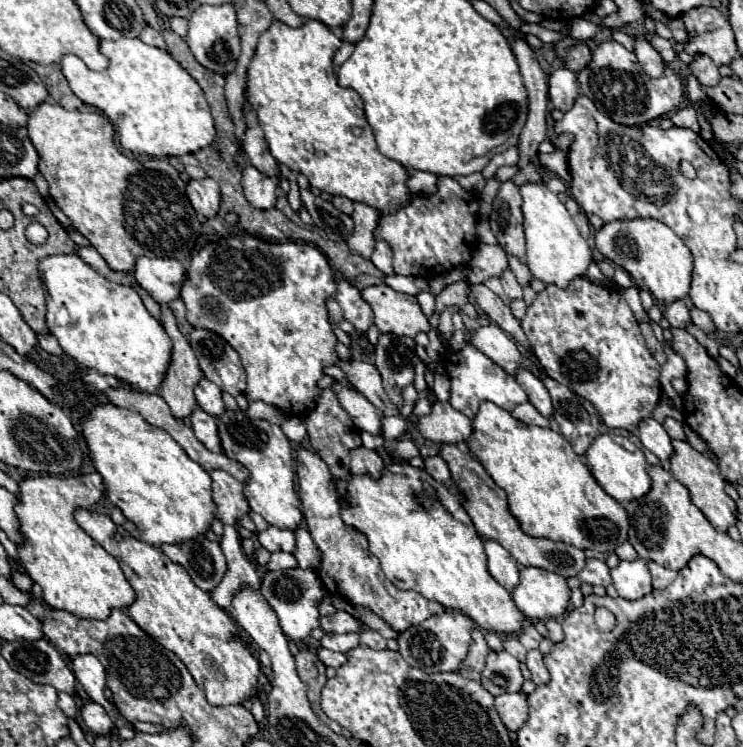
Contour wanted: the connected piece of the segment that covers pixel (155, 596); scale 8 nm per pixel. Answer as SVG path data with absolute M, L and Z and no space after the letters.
M90 509L74 511L76 523L100 543L122 567L136 599L126 607L130 619L188 667L190 675L204 689L210 705L236 705L256 693L260 665L246 643L238 637L236 623L220 609L206 591L198 589L182 565L172 563L160 547L134 539L124 527L114 525L110 517Z

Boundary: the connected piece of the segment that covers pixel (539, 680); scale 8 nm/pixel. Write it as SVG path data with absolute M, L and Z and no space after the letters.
M532 649L532 651L528 651L528 655L526 655L526 667L530 669L530 673L532 673L532 681L534 681L536 685L544 685L544 683L548 683L550 675L548 675L548 669L546 669L546 665L544 665L544 661L542 661L542 653L540 653L540 649Z

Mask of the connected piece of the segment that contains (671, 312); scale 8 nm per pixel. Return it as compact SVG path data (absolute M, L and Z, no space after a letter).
M682 299L668 303L664 317L670 321L672 327L680 327L680 329L684 329L690 323L690 313L688 313L688 307L684 305Z

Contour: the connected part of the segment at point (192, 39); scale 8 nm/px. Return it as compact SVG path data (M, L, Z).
M200 5L192 15L190 15L190 25L188 25L188 35L186 43L194 55L194 59L220 75L228 75L234 71L234 65L240 57L240 37L236 29L236 11L232 5Z

